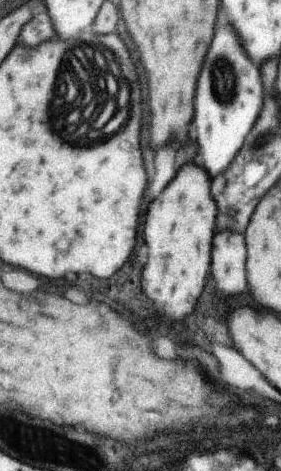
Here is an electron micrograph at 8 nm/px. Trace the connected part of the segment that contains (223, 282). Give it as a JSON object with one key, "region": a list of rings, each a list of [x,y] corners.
{"region":[[[241,232],[217,233],[217,250],[213,250],[213,278],[219,292],[227,298],[239,296],[247,288],[245,276],[245,238]]]}

